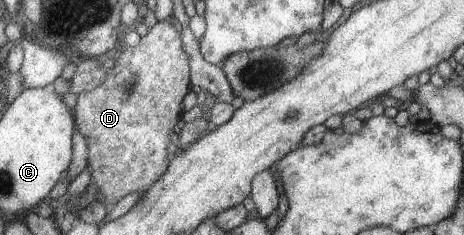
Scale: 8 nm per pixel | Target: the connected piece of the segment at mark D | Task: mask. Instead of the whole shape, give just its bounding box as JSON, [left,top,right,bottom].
[74,16,191,204]

